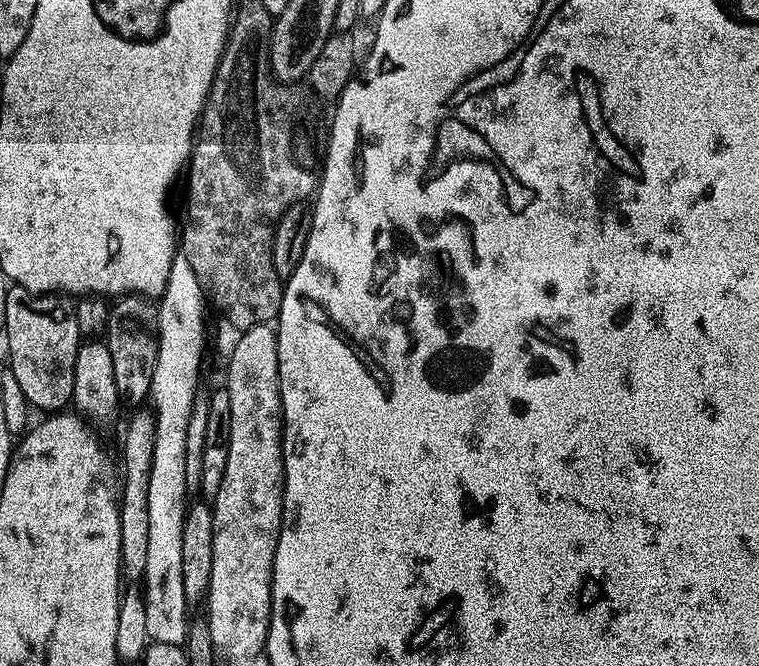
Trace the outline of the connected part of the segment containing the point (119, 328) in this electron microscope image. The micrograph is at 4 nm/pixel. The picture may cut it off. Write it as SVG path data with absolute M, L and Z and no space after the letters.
M120 298L108 309L106 343L114 361L114 386L118 386L121 405L136 410L152 395L154 366L158 362L158 312L140 298Z

